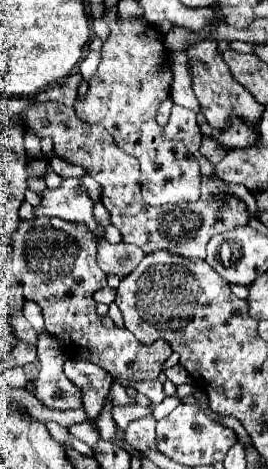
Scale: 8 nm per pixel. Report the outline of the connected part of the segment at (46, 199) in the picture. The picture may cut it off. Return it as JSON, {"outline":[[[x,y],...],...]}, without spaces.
{"outline":[[[45,189],[41,193],[41,205],[35,207],[35,217],[59,217],[71,223],[85,223],[93,233],[97,233],[93,221],[93,199],[85,189]]]}

